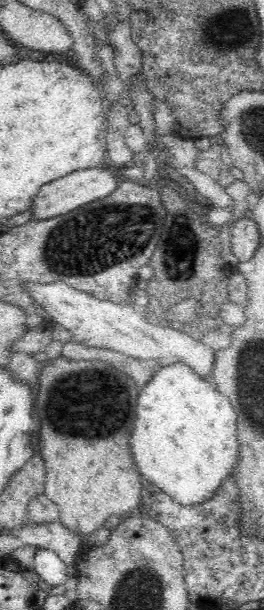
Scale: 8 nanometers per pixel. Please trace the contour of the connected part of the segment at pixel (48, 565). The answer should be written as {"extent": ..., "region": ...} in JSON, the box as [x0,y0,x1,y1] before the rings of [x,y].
{"extent":[30,548,68,591],"region":[[[37,548],[34,551],[30,567],[36,571],[42,581],[53,586],[55,591],[60,591],[68,579],[65,561],[62,561],[57,553],[44,548]]]}

